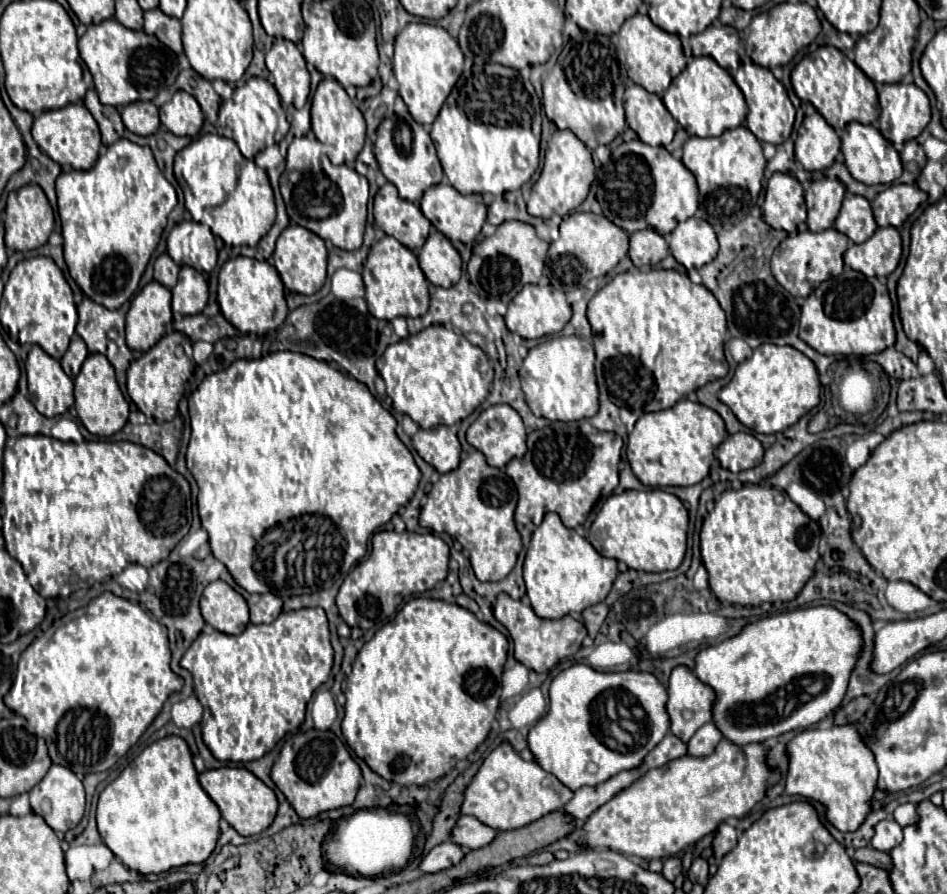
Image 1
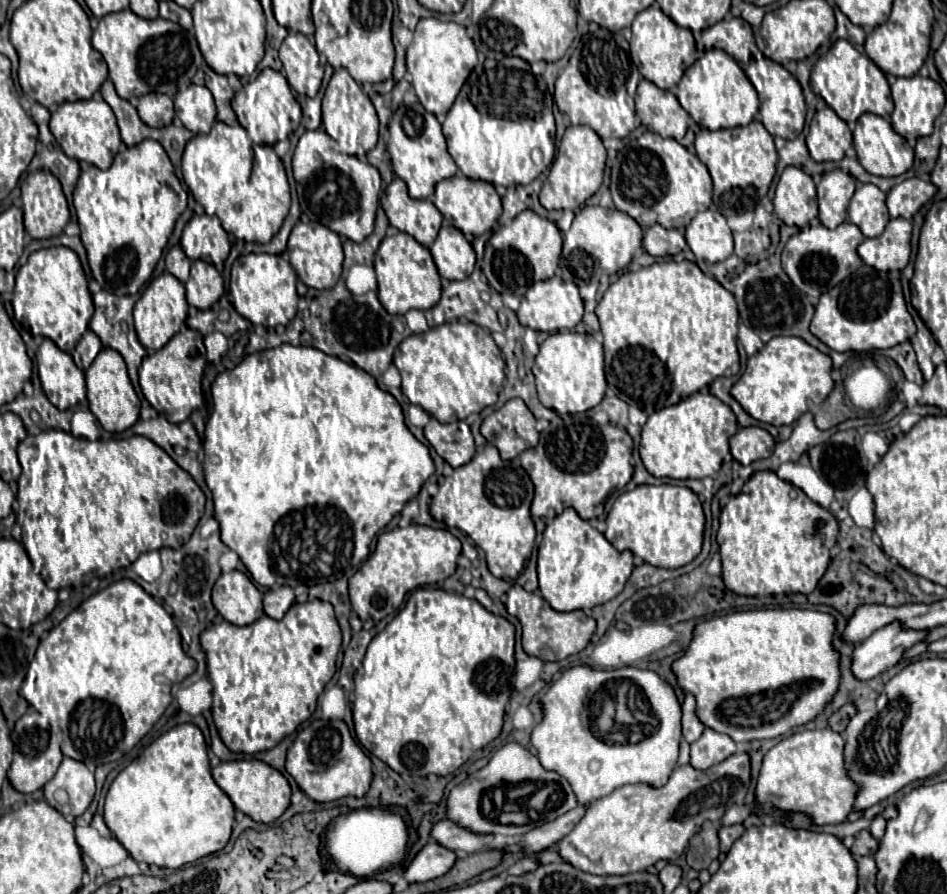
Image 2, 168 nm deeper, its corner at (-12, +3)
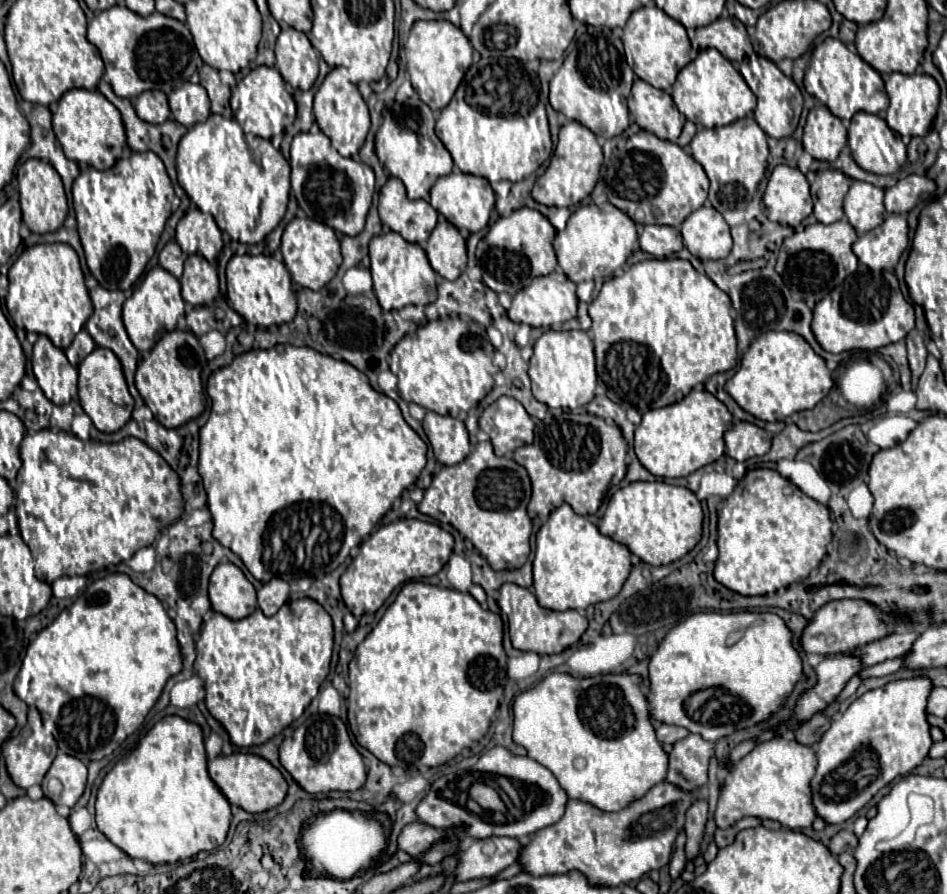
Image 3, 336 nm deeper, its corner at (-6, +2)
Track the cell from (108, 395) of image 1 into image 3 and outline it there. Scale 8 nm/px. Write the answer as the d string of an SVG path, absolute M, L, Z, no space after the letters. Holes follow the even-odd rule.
M97 347L93 355L87 355L79 365L79 401L83 411L91 417L93 425L99 431L115 433L129 419L133 411L133 397L129 395L121 363L117 355L105 347Z

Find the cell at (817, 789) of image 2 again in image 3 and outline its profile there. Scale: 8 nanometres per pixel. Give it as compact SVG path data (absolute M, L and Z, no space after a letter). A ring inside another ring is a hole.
M779 737L753 747L749 755L739 759L721 783L715 809L717 829L727 829L741 817L753 815L775 819L789 829L805 829L813 823L813 807L809 807L809 779L815 771L813 749L799 745L791 737Z

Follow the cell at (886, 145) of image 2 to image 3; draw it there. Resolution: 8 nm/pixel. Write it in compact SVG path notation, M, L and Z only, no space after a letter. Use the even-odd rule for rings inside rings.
M865 111L853 115L847 137L849 137L849 147L851 147L855 163L861 169L865 169L865 171L871 171L871 173L877 173L877 175L897 173L899 167L907 159L901 135L897 135L895 131L891 131L889 125L885 123L885 119L881 119L879 115L871 115L871 113L865 113Z

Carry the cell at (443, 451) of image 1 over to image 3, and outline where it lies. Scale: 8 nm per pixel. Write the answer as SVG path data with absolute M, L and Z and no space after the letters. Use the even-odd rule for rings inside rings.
M427 411L423 419L423 429L439 463L455 465L461 463L465 455L469 455L471 443L463 421L449 415Z

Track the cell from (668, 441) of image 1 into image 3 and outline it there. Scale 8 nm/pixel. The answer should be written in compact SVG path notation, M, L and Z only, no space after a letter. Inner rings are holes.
M691 391L679 403L663 409L651 409L643 415L643 421L634 433L634 451L643 463L657 477L685 477L725 453L723 433L731 427L731 413L727 407L707 391Z

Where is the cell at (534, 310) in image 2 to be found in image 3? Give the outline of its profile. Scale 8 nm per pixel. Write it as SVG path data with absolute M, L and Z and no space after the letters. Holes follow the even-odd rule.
M557 273L535 277L531 285L521 289L509 307L509 319L515 323L527 323L531 327L551 327L555 323L565 323L577 315L577 295L573 281L559 281Z

